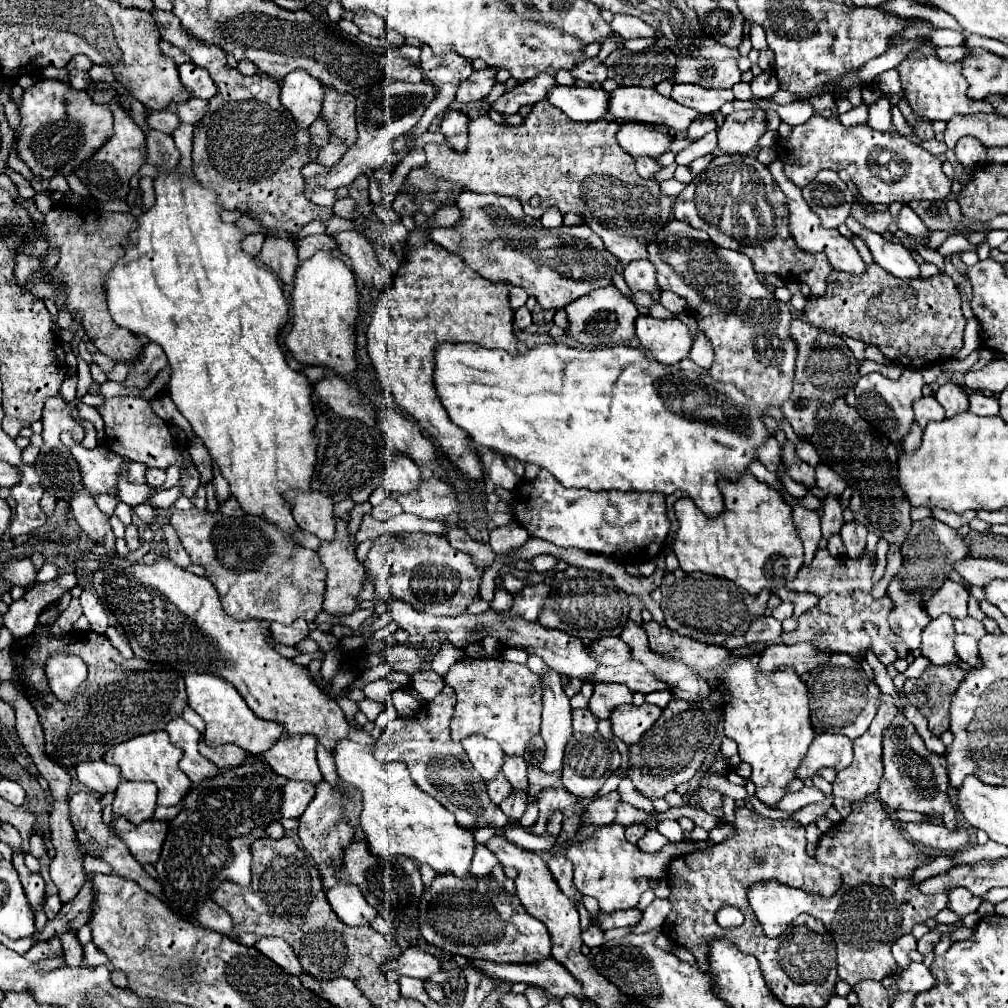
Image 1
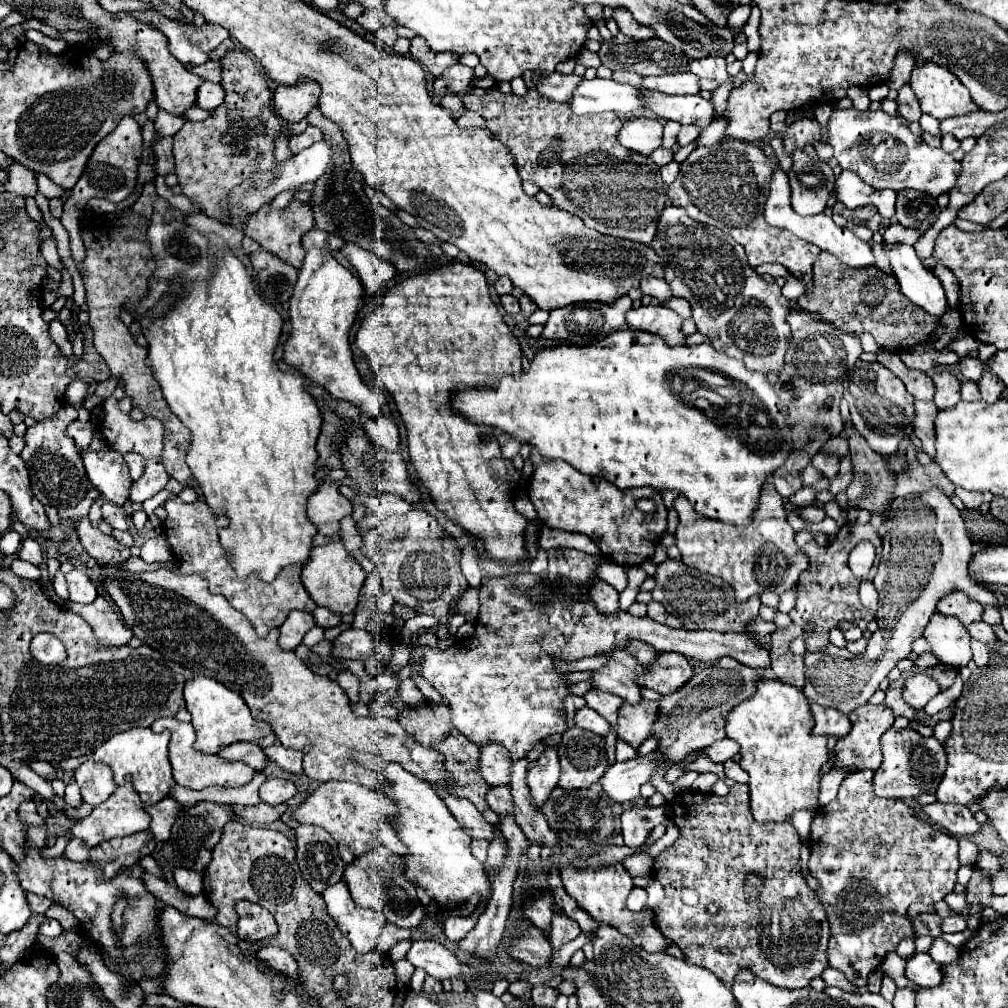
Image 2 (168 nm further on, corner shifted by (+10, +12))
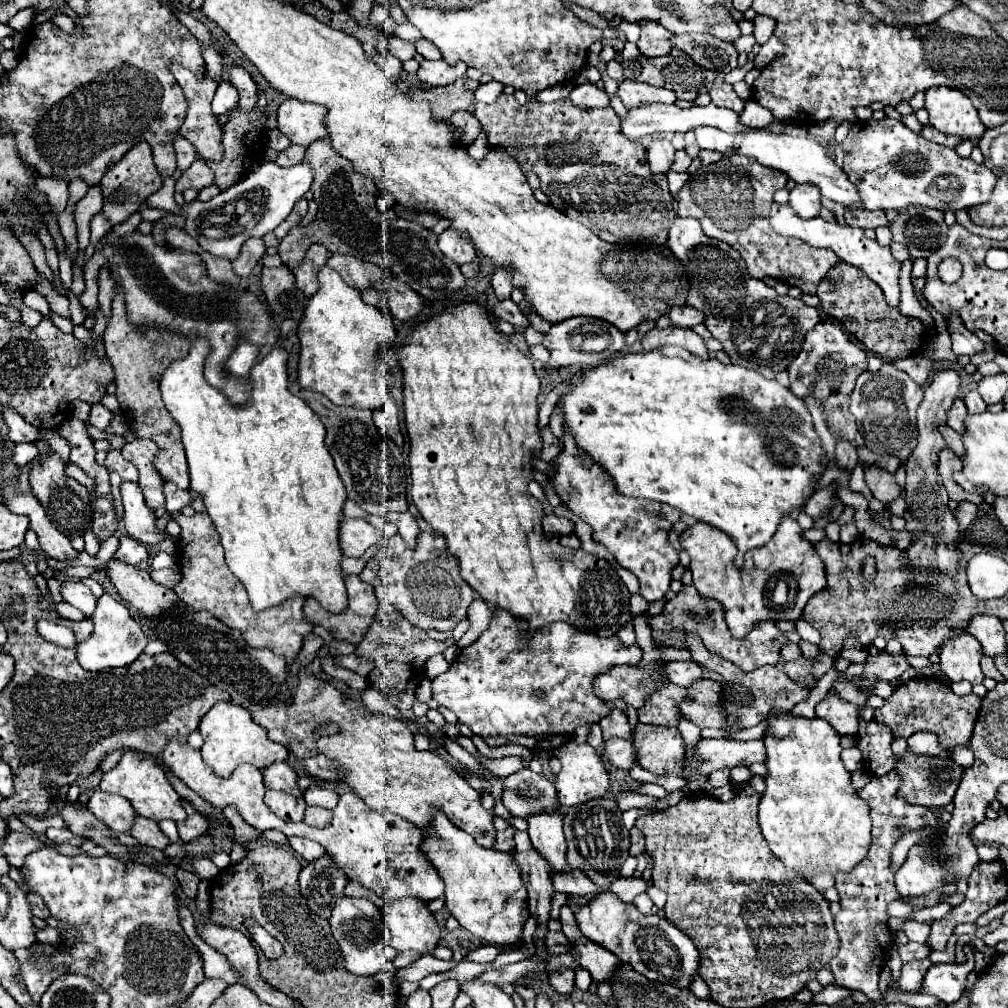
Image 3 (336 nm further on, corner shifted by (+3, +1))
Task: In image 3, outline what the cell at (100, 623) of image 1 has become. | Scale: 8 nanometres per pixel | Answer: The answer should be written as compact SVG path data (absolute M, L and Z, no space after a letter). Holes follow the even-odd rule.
M64 581L60 593L66 603L80 609L84 615L90 615L96 609L96 597L82 581Z

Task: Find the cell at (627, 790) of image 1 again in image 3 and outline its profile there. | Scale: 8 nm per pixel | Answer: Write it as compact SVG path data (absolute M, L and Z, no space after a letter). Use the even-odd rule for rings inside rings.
M614 709L610 715L606 715L606 717L600 721L600 727L602 727L604 739L617 736L624 740L633 740L628 719L626 719L624 711L620 711L620 709Z

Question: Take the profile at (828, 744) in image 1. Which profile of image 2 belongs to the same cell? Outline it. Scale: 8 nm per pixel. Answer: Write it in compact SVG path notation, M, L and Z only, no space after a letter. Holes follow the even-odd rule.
M811 704L813 710L813 734L815 736L829 736L829 738L843 738L851 730L851 722L845 714L833 710L833 708L823 708L817 704Z

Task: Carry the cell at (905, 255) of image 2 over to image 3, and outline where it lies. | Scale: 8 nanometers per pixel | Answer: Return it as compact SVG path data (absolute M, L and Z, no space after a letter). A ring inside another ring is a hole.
M950 315L948 319L948 331L952 335L952 349L956 355L976 355L976 353L982 353L986 349L984 341L980 341L974 333L970 333L958 315Z

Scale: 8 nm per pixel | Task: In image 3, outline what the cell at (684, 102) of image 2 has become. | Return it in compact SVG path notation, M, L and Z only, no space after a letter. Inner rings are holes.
M696 127L694 129L700 149L708 149L714 153L720 153L722 157L730 157L736 153L736 141L734 135L718 131L714 127Z

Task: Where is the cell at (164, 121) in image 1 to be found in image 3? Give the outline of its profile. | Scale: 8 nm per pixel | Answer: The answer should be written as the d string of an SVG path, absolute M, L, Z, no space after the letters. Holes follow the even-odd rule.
M180 135L174 139L174 149L176 149L176 157L178 157L178 169L182 169L182 171L186 171L198 159L198 153L188 143L188 139L184 139Z

